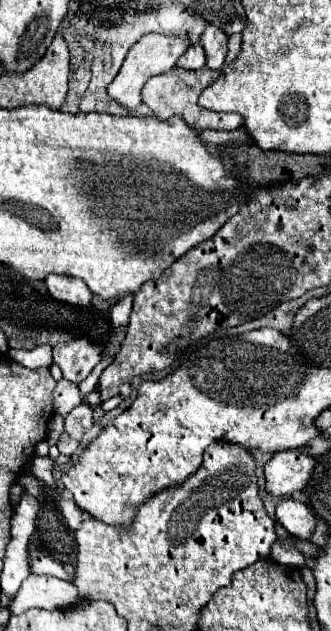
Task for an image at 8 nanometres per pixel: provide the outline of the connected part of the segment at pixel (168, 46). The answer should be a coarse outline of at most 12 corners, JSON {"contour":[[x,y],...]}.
{"contour":[[142,36],[106,88],[120,106],[142,104],[150,76],[164,74],[188,38]]}

